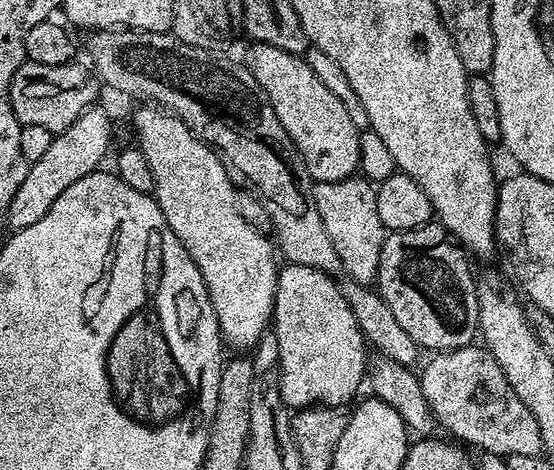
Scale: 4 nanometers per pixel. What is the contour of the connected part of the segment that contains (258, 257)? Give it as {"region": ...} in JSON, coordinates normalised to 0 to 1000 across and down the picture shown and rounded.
{"region":[[[258,221],[253,228],[244,243],[242,300],[251,319],[262,323],[262,340],[269,340],[269,357],[276,364],[276,419],[305,485],[312,485],[319,511],[327,511],[334,536],[341,536],[348,562],[356,562],[356,579],[363,579],[370,596],[370,613],[377,621],[377,638],[384,647],[404,730],[415,743],[419,736],[424,749],[451,747],[468,730],[471,715],[484,709],[493,685],[496,615],[505,577],[505,568],[496,566],[498,526],[484,500],[464,494],[464,485],[457,485],[457,477],[448,477],[435,451],[428,451],[428,398],[406,366],[388,321],[365,302],[318,243],[278,221]]]}

